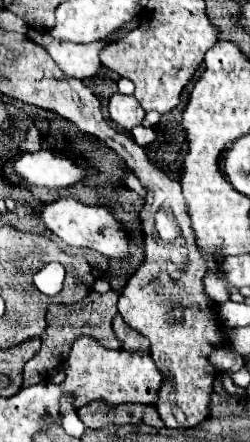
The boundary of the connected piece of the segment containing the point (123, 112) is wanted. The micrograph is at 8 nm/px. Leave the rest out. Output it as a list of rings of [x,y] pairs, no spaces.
[[[114,93],[110,97],[108,103],[108,111],[110,111],[110,119],[116,127],[130,131],[136,125],[140,125],[140,121],[144,119],[144,109],[140,107],[140,103],[132,97],[132,95],[122,95],[122,93]]]

